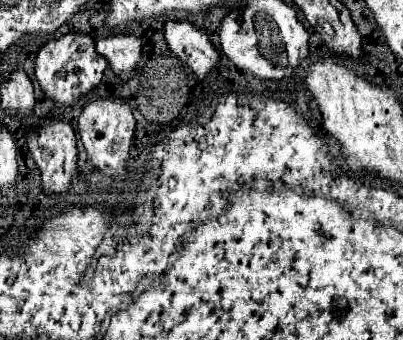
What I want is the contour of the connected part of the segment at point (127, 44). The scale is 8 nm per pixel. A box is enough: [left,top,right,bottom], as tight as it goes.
[98,34,140,80]

